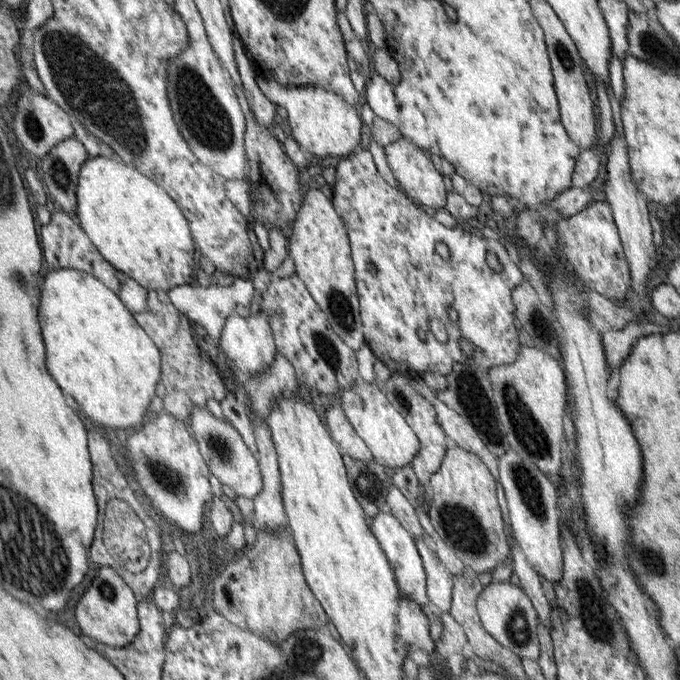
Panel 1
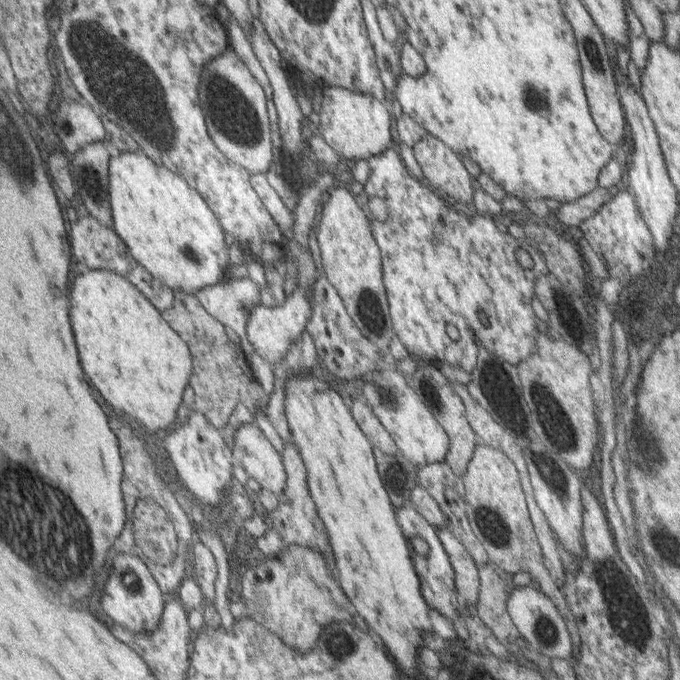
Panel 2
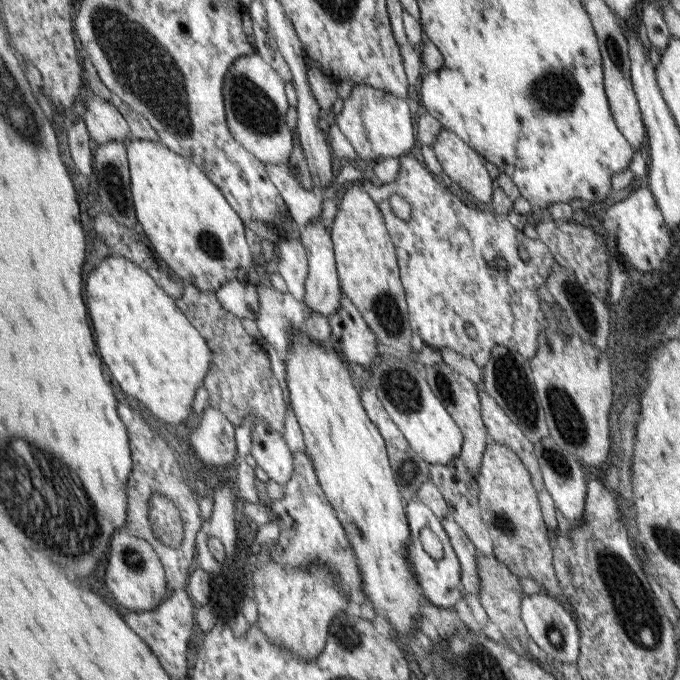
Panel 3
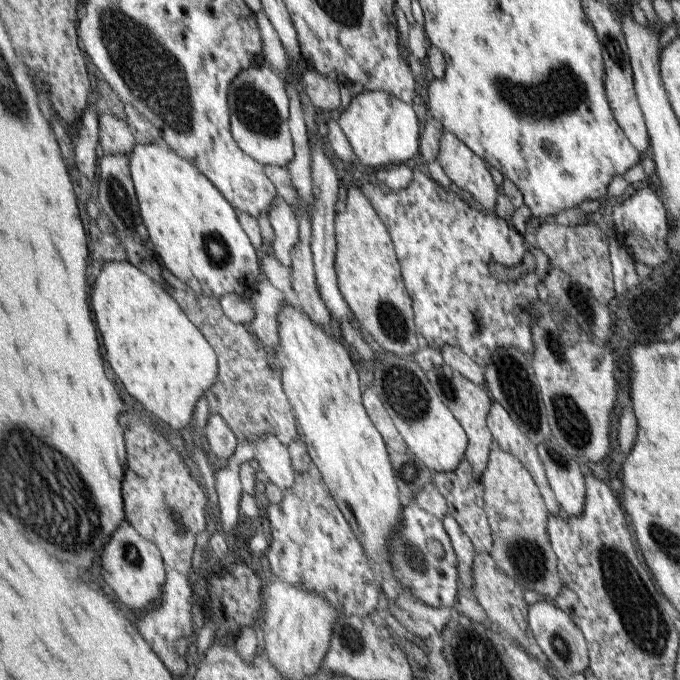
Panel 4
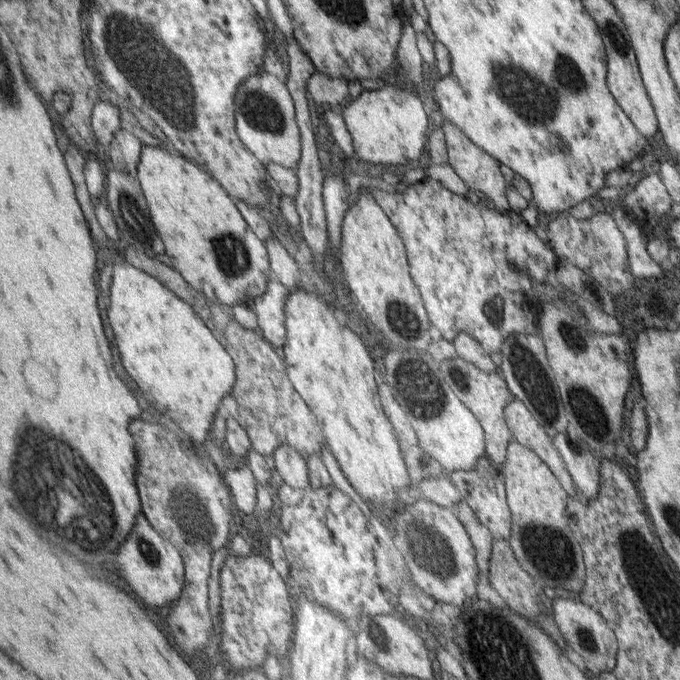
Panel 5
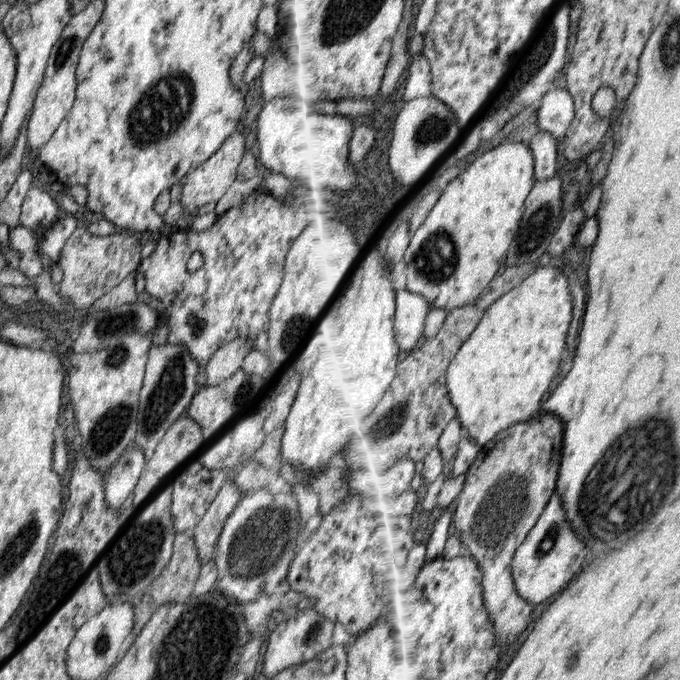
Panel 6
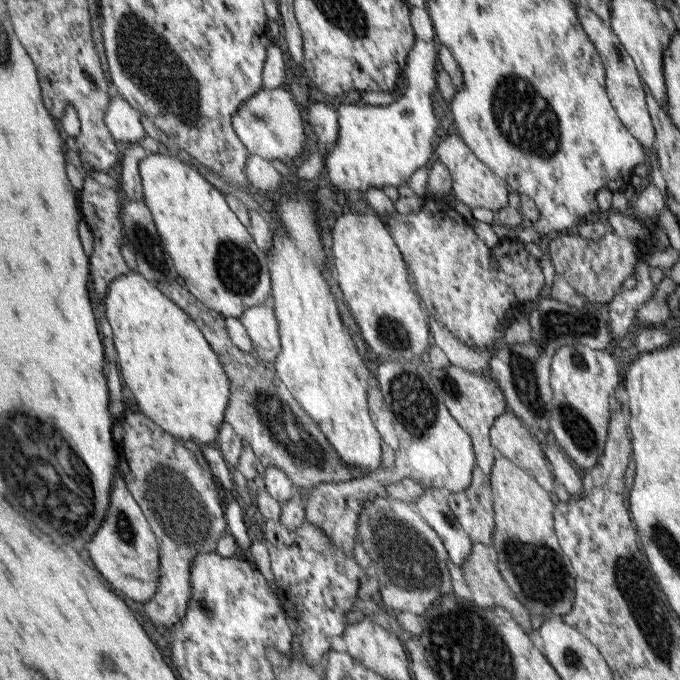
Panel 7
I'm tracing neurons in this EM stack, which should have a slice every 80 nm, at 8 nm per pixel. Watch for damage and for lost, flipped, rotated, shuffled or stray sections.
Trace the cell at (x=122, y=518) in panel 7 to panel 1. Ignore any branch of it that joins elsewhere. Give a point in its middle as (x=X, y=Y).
(x=111, y=611)

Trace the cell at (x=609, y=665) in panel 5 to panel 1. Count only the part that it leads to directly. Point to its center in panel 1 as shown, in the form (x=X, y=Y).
(x=504, y=611)

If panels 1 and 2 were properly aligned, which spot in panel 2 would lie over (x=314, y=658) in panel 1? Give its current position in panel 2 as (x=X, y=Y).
(x=339, y=650)

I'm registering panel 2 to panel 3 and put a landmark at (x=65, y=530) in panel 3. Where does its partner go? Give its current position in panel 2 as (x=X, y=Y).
(x=58, y=546)

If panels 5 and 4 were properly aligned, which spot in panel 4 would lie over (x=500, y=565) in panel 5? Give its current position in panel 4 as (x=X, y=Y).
(x=481, y=574)

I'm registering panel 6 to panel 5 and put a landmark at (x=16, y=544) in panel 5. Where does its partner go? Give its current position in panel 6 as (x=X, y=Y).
(x=678, y=539)

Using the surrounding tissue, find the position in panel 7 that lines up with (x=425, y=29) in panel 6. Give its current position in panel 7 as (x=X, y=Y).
(x=264, y=16)

